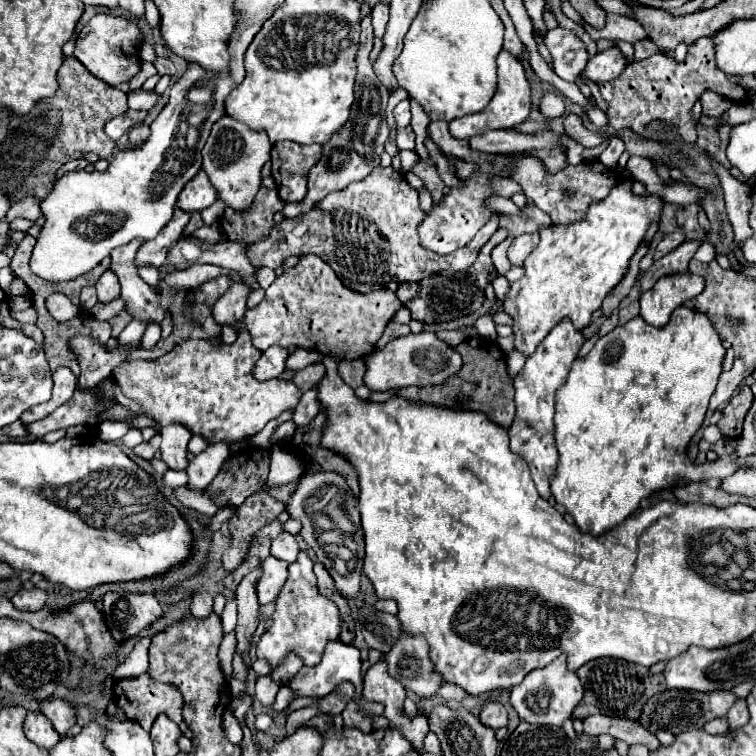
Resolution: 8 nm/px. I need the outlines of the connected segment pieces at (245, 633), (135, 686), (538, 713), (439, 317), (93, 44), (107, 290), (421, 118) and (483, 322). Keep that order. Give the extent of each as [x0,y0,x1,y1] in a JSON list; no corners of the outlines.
[[235,564,261,654],[113,674,181,732],[511,654,583,726],[397,230,507,324],[73,12,143,86],[95,270,119,302],[409,97,429,160],[475,316,497,340]]

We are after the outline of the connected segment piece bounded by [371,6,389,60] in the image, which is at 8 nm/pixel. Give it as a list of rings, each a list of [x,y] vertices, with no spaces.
[[[379,6],[379,8],[373,12],[373,30],[375,30],[375,38],[373,38],[371,60],[373,60],[373,54],[377,54],[379,48],[381,48],[381,36],[383,36],[385,26],[387,26],[387,12],[389,12],[389,8],[383,8],[383,6]]]

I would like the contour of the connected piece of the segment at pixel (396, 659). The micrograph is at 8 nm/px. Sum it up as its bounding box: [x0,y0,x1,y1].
[387,632,443,698]

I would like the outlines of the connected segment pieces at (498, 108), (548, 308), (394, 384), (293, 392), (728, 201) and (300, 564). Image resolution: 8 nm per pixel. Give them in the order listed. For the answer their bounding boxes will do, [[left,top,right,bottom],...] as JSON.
[[449,50,531,140],[501,180,663,356],[365,332,461,392],[111,330,303,444],[711,162,751,244],[257,550,341,668]]

